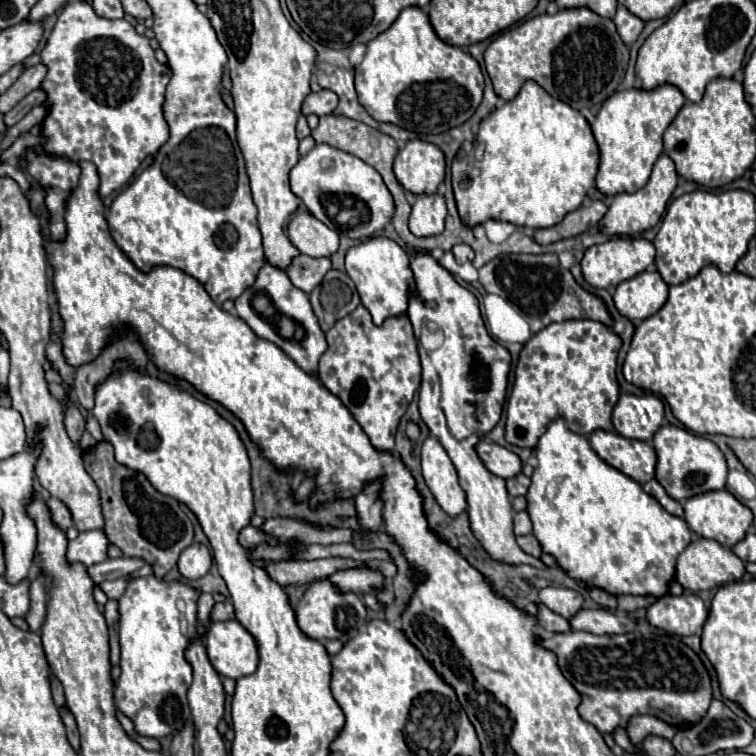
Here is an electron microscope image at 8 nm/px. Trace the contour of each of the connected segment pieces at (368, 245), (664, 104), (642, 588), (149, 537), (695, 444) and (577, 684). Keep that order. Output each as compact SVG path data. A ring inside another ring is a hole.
M375 237L371 241L363 241L357 247L351 247L345 257L345 267L359 291L361 303L371 313L375 325L383 325L387 317L407 313L409 291L415 289L415 283L411 283L409 255L395 241L387 237Z
M661 85L653 91L643 89L619 91L601 105L591 129L601 153L597 189L603 195L613 197L617 193L635 193L649 181L653 163L663 151L663 131L675 119L683 103L685 97L677 87Z
M555 419L539 437L535 447L539 465L531 475L527 513L533 521L533 535L543 553L555 557L557 565L575 581L603 589L611 595L667 595L675 579L675 559L691 543L691 529L681 517L669 515L655 497L645 493L639 483L607 465L591 449L587 437L567 429L563 419Z
M97 443L95 449L83 455L83 461L87 473L101 491L107 539L123 551L123 557L143 559L151 565L153 575L161 579L177 565L181 551L193 543L193 525L179 507L179 501L161 495L145 475L119 465L111 443Z
M663 425L653 437L653 447L657 451L655 479L665 487L665 491L675 501L685 501L689 497L707 491L725 489L727 463L725 463L725 455L719 451L719 447L713 441L675 425Z
M567 631L541 637L541 647L557 655L565 679L579 691L579 715L601 733L625 727L633 715L653 715L667 723L695 723L711 703L711 679L691 647L667 633L593 635Z

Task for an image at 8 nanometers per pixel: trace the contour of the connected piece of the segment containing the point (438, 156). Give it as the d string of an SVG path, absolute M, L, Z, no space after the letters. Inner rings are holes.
M415 139L397 153L393 171L405 191L431 195L445 177L445 155L433 143Z

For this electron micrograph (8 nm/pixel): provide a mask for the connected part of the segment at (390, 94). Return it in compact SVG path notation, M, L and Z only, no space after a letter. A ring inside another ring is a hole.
M405 7L387 31L367 43L365 59L355 67L355 89L359 103L363 103L375 121L393 123L419 135L437 135L459 127L475 113L483 99L483 73L471 55L463 53L459 47L443 43L435 35L429 17L419 7Z

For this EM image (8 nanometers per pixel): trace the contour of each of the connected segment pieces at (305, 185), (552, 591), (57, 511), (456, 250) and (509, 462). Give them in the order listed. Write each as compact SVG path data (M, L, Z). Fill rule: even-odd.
M315 145L299 163L291 169L291 189L301 197L305 207L321 219L327 227L331 227L347 235L349 239L367 239L373 233L385 229L395 213L395 203L381 175L363 163L359 157L339 151L331 145ZM343 199L353 199L353 203L345 203Z
M549 585L541 589L539 601L547 605L553 613L563 615L565 619L573 617L583 607L583 597L577 591L567 589L567 587L557 587L557 585Z
M51 497L47 501L47 509L51 513L51 521L61 529L61 531L67 531L71 525L73 525L73 519L71 519L71 513L69 509L65 507L65 503L61 503L59 499Z
M459 243L459 245L455 245L451 251L453 251L453 255L455 255L457 265L463 265L463 263L467 263L467 261L473 261L473 249L471 249L469 245Z
M481 439L475 449L477 449L477 455L481 457L481 461L485 463L485 467L491 473L495 473L497 477L509 479L509 477L515 477L521 473L521 459L513 451L501 447L497 443L485 441L485 439Z

